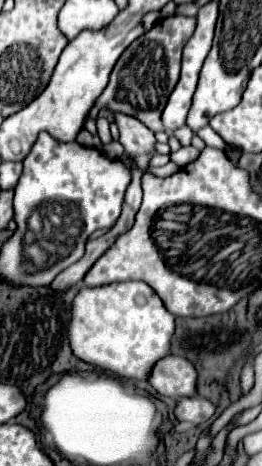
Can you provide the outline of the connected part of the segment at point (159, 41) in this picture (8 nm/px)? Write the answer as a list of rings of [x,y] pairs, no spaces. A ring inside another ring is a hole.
[[[170,16],[162,18],[154,24],[152,30],[148,30],[130,50],[118,58],[118,66],[114,66],[110,74],[110,84],[96,100],[94,108],[102,110],[108,108],[112,112],[124,112],[138,120],[142,120],[152,132],[162,130],[162,110],[170,96],[170,82],[174,82],[176,74],[180,74],[180,60],[182,60],[182,48],[188,42],[188,38],[194,34],[196,18],[188,16]]]

